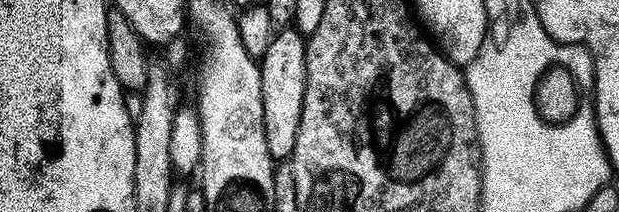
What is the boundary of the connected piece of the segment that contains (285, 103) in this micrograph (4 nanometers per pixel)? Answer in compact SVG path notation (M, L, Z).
M288 25L276 30L269 49L265 49L259 63L261 73L261 101L263 102L263 120L265 121L265 145L269 145L272 160L290 160L293 145L297 141L297 129L301 121L301 109L305 97L307 70L307 40L294 26Z

